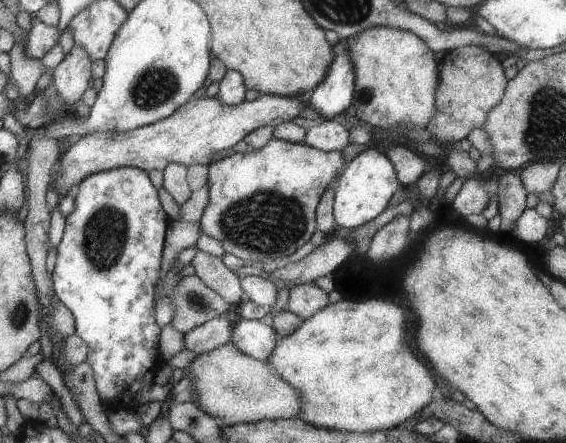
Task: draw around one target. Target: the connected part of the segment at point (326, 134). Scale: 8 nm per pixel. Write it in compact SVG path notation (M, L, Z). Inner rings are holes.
M336 120L317 123L306 132L305 144L319 150L341 151L349 142L350 131Z

